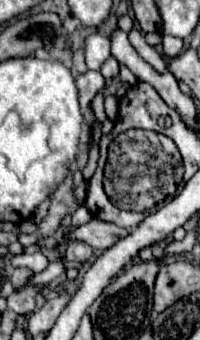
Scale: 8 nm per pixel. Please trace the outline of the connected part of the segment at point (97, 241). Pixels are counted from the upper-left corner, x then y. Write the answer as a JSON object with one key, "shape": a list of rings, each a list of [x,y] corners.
{"shape":[[[91,219],[89,223],[77,227],[75,231],[69,233],[71,239],[85,241],[97,251],[105,251],[105,249],[113,247],[119,239],[123,239],[127,235],[129,235],[129,229],[117,227],[115,223],[105,223],[101,219]]]}

